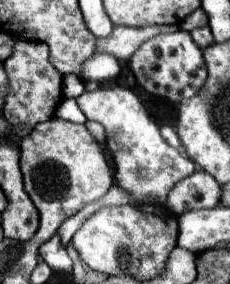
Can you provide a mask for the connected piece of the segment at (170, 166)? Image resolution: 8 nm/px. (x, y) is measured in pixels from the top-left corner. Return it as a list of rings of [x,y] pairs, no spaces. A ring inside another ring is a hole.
[[[108,86],[84,92],[76,98],[76,102],[88,120],[96,120],[106,128],[108,150],[112,152],[116,164],[116,184],[130,192],[136,200],[154,198],[164,204],[170,188],[196,172],[196,164],[160,136],[159,123],[148,114],[146,106],[134,92],[120,86]]]

